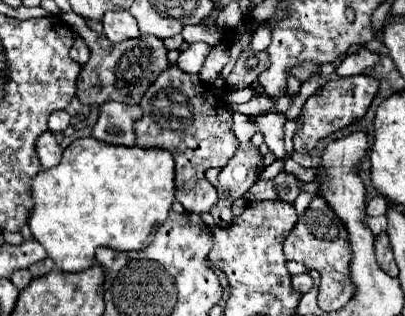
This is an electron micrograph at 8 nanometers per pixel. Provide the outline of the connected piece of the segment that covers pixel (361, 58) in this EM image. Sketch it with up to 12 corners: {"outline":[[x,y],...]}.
{"outline":[[371,51],[349,53],[335,69],[339,77],[359,75],[379,61]]}

